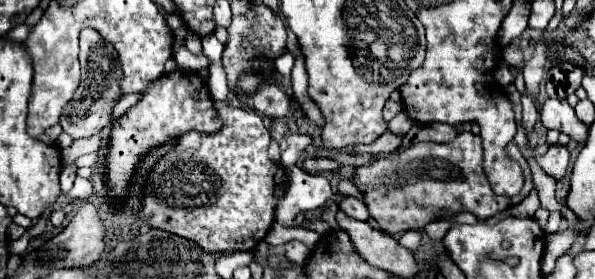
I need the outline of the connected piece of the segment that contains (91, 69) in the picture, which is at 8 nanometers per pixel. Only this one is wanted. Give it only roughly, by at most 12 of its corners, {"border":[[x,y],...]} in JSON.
{"border":[[80,32],[82,82],[60,116],[74,140],[110,124],[122,96],[114,48]]}

